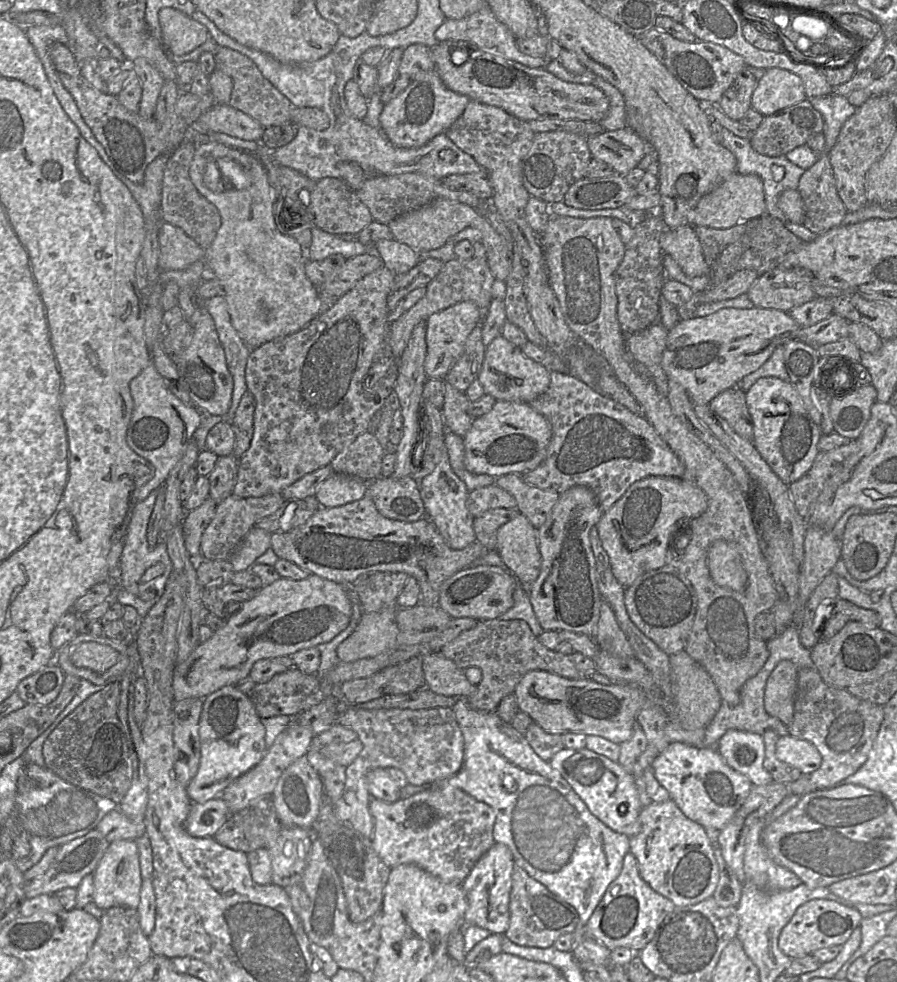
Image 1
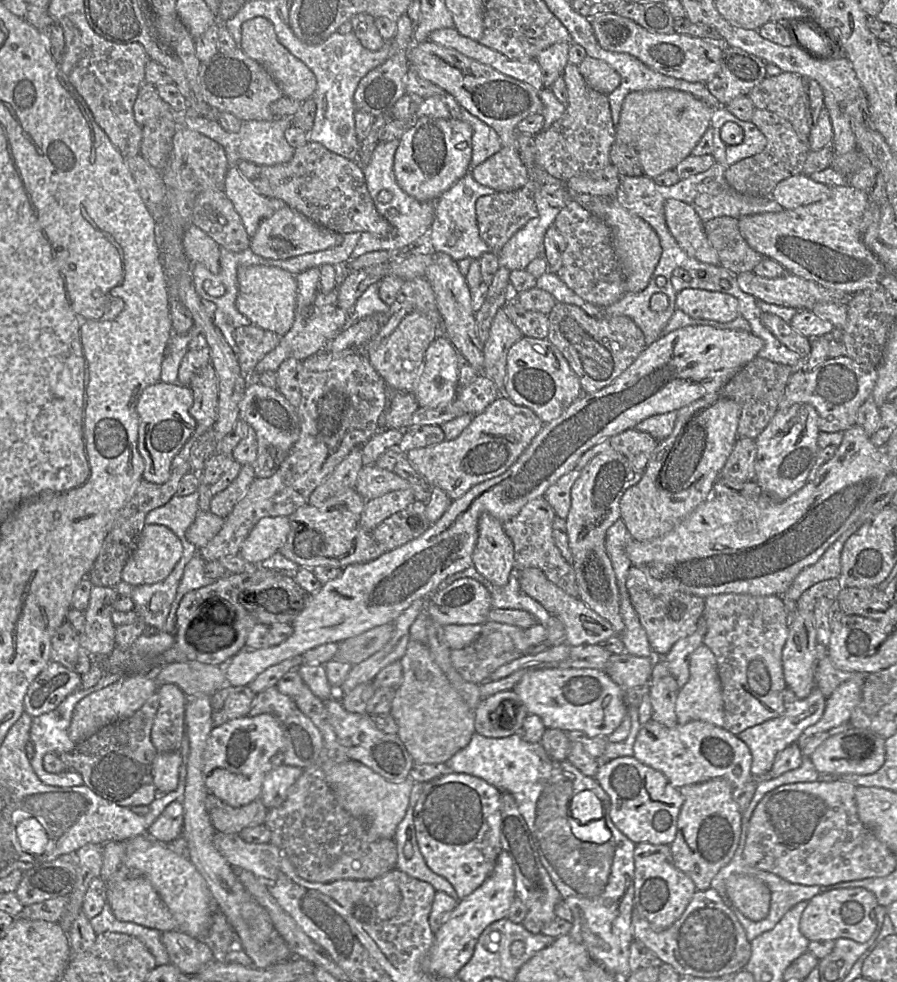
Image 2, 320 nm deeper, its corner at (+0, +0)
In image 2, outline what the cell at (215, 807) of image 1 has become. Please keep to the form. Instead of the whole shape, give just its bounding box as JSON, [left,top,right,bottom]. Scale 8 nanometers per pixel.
[148,800,184,843]

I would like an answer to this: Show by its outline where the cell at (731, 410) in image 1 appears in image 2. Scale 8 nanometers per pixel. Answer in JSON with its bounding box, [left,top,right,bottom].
[720,438,756,482]

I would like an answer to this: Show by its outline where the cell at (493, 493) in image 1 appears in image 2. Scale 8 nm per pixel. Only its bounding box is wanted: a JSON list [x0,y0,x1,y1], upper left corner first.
[502,497,578,597]

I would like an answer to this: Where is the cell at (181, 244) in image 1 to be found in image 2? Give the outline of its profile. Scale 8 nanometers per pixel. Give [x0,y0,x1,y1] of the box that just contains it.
[182,225,220,274]

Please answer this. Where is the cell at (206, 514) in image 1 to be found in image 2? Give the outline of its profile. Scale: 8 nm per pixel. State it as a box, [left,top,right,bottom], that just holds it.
[210,464,255,518]

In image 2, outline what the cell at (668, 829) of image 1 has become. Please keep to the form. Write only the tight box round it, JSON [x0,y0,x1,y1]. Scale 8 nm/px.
[670,778,742,891]

